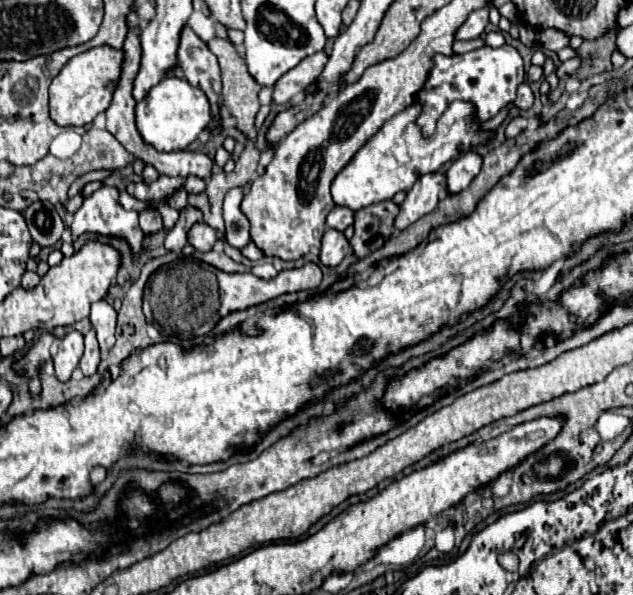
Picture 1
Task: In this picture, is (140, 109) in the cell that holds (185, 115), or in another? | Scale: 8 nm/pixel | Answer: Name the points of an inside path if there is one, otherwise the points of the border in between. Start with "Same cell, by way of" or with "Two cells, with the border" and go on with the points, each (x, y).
Same cell, by way of (186, 119), (145, 121)

